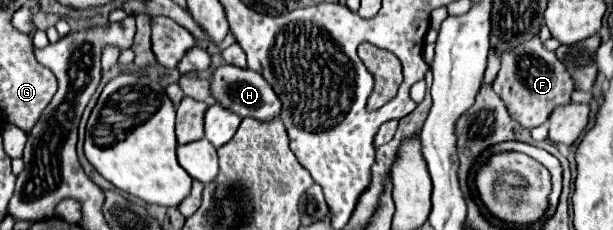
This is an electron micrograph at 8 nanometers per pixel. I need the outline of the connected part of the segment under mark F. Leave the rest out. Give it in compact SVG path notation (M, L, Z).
M534 36L528 44L520 44L516 52L506 52L502 56L502 66L492 88L504 100L512 120L524 128L544 124L556 106L570 104L570 94L574 92L572 78L566 72L564 64L556 58L554 52L544 48L538 36Z

